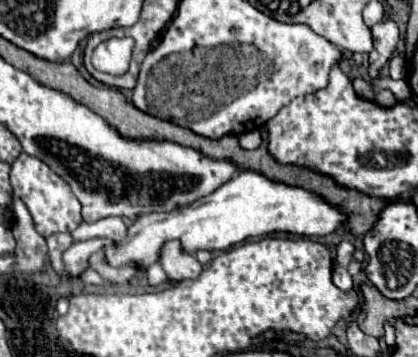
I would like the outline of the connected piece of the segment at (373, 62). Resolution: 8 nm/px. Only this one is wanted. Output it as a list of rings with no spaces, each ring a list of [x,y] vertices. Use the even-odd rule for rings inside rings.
[[[384,21],[384,23],[376,23],[372,27],[372,37],[374,37],[374,49],[370,51],[370,57],[368,57],[368,71],[372,75],[372,79],[378,77],[378,71],[382,67],[386,67],[386,63],[390,61],[396,45],[398,45],[398,39],[400,39],[400,33],[398,33],[398,27],[394,21]]]

